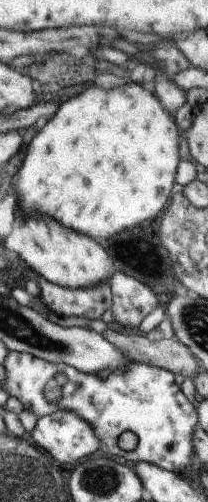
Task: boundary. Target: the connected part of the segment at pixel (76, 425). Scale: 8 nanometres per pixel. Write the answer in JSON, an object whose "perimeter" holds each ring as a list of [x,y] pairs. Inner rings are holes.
{"perimeter":[[[57,409],[50,415],[42,416],[27,437],[40,449],[49,452],[55,460],[67,465],[83,462],[102,447],[102,441],[95,434],[94,428],[72,410]]]}

